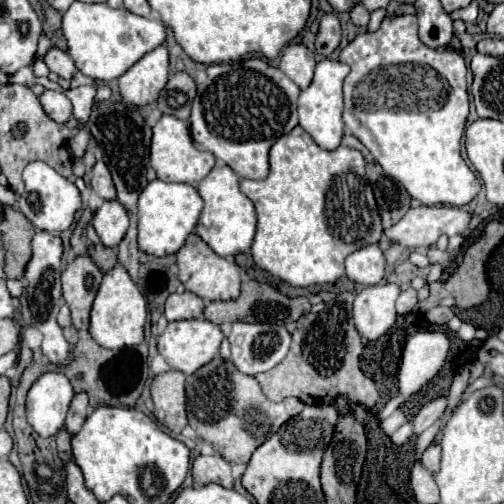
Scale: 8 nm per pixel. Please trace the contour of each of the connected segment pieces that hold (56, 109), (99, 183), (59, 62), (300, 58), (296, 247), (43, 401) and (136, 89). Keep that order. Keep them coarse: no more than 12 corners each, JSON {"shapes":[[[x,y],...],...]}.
{"shapes":[[[44,90],[40,104],[54,122],[64,124],[72,102],[64,92]],[[102,160],[92,168],[92,190],[104,200],[116,198],[110,170]],[[56,48],[44,54],[50,72],[70,80],[76,72],[70,54]],[[288,44],[278,68],[300,88],[312,80],[316,54]],[[300,126],[270,148],[256,266],[336,282],[382,224],[362,154]],[[42,372],[26,396],[40,436],[64,426],[74,388],[62,372]],[[168,48],[118,78],[124,102],[146,106],[168,82]]]}

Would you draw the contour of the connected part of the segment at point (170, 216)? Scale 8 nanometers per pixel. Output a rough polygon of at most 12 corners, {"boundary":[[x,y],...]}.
{"boundary":[[150,182],[138,198],[138,248],[182,248],[202,210],[190,184]]}

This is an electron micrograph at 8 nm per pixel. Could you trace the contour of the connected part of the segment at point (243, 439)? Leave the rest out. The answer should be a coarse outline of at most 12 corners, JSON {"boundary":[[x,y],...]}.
{"boundary":[[220,356],[186,376],[188,424],[246,464],[300,398],[270,402]]}

